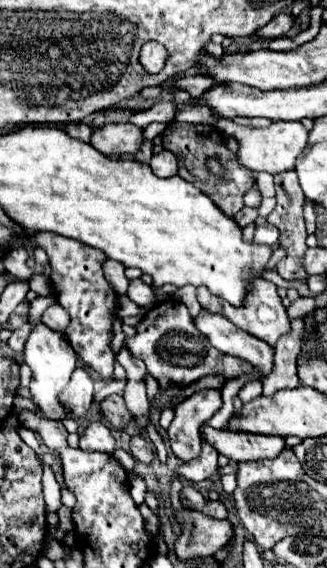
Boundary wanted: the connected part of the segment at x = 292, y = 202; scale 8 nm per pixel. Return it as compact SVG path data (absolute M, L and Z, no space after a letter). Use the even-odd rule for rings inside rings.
M285 171L285 173L279 173L275 175L275 189L277 189L277 207L273 209L273 213L269 213L267 221L277 225L281 235L279 235L279 243L287 249L287 257L279 261L277 265L277 273L287 279L287 281L303 281L307 283L309 281L309 275L305 273L303 269L303 255L305 255L305 249L307 249L307 231L305 231L305 221L303 221L303 203L305 203L305 195L301 193L301 187L299 187L299 179L297 179L297 173L295 171Z

